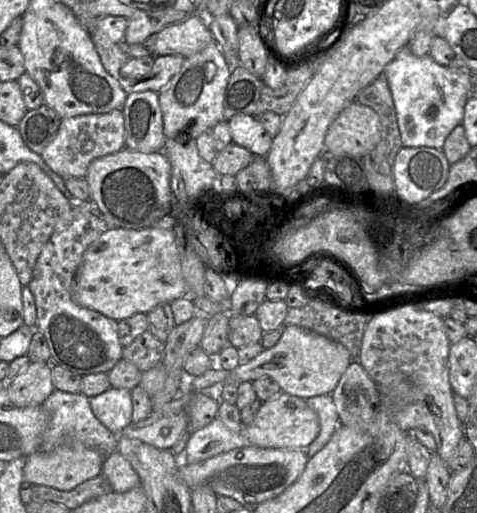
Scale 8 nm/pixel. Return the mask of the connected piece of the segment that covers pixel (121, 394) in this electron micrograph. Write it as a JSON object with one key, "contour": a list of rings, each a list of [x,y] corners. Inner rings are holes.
{"contour":[[[110,387],[89,398],[89,404],[94,416],[116,436],[132,423],[131,390]]]}

